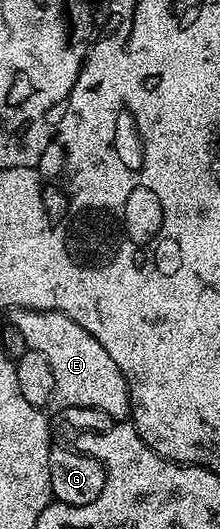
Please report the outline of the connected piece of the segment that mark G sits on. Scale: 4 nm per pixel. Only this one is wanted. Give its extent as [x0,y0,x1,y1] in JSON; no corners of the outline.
[49,407,114,507]

